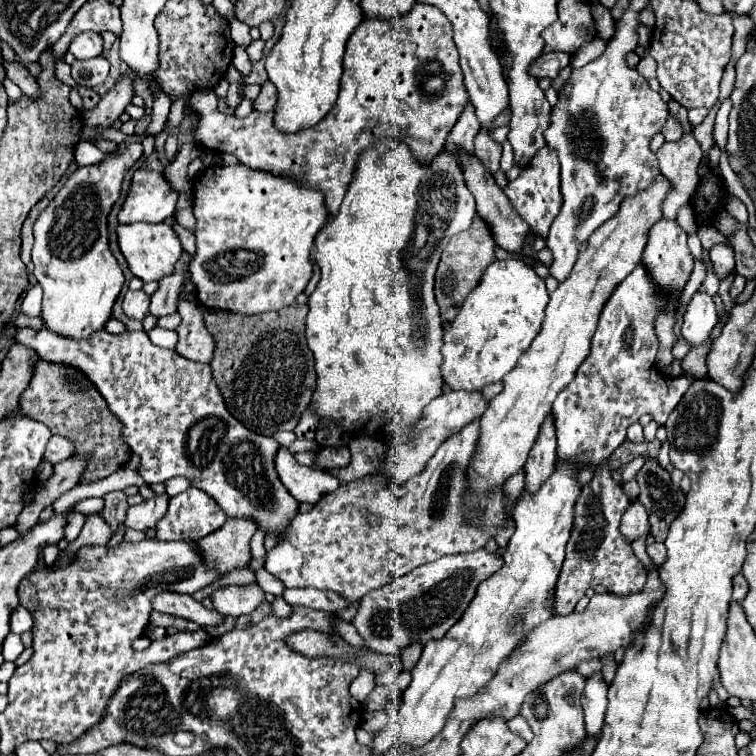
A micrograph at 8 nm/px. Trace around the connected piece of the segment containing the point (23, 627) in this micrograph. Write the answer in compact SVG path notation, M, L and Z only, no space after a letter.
M19 605L11 612L11 632L15 634L23 634L30 631L33 627L33 618L25 608Z

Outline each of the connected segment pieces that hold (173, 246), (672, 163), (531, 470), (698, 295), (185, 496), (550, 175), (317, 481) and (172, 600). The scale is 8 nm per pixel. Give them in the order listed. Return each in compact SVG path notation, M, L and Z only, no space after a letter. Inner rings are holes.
M165 222L117 226L117 242L119 242L121 254L125 256L125 260L129 264L129 270L133 272L133 276L141 278L143 282L153 282L153 280L159 282L161 278L169 276L173 272L175 262L181 258L181 252L183 252L177 234Z
M683 134L677 142L665 142L657 150L659 170L665 178L671 178L671 194L663 200L663 218L675 220L677 210L691 202L695 184L699 182L697 166L701 162L701 146L693 134Z
M549 416L543 426L541 426L541 434L525 462L525 492L537 492L539 486L555 472L555 448L557 448L557 438L555 438L555 426L553 426L553 418Z
M703 286L691 296L691 302L683 314L681 334L691 346L701 344L709 338L713 326L717 324L717 310L713 298L703 290Z
M191 486L185 492L169 500L169 510L157 524L157 538L193 538L193 530L199 530L199 538L219 530L227 516L219 504L203 490Z
M541 148L529 162L529 166L519 174L517 180L511 180L505 188L503 188L505 196L511 200L513 208L517 210L517 214L529 224L529 228L533 232L537 232L541 238L547 238L549 228L555 220L555 216L561 210L563 204L563 196L559 192L559 160L557 154Z
M279 450L275 458L275 468L279 472L279 478L283 486L289 490L289 494L297 502L309 502L317 504L323 496L331 494L339 488L339 480L323 470L307 468L295 462L293 454L287 450Z
M171 592L157 594L153 598L153 608L157 612L193 620L199 626L217 626L223 620L223 614L219 614L217 610L207 610L201 602L197 602L193 596L187 594L171 594Z

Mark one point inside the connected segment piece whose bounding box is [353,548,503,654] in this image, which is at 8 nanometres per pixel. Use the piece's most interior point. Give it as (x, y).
(421, 606)

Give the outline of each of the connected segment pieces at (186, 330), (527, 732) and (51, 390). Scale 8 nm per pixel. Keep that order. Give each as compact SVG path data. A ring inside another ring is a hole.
M179 300L177 312L182 322L177 328L178 343L175 348L187 360L209 364L215 354L215 340L203 324L204 307L197 302Z
M515 716L513 720L507 722L507 726L509 726L515 734L519 734L525 742L531 742L531 740L533 740L533 732L531 732L531 728L529 728L529 724L527 724L527 720L525 720L523 716Z
M39 360L31 384L21 394L19 406L29 418L43 422L51 434L67 436L67 440L71 440L75 446L75 454L89 458L85 460L87 466L79 478L79 484L91 484L95 480L107 478L109 474L123 468L131 458L131 450L121 436L123 424L119 424L111 410L107 410L107 402L103 402L103 396L95 390L89 378L85 378L85 374L75 368Z

